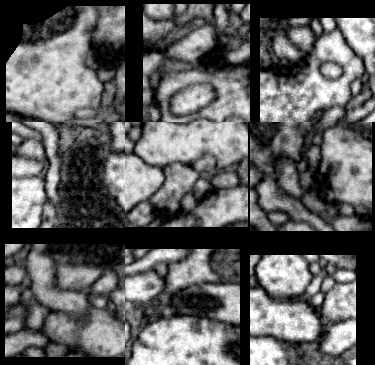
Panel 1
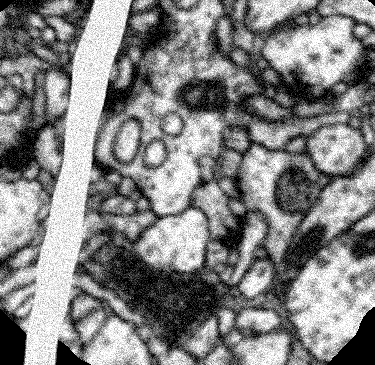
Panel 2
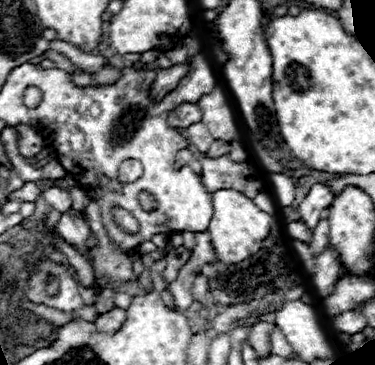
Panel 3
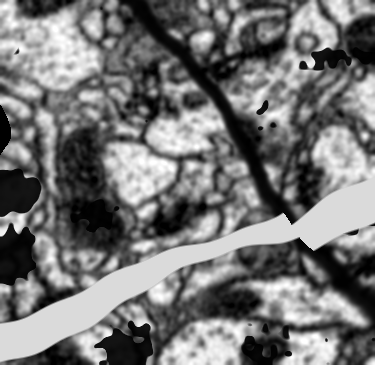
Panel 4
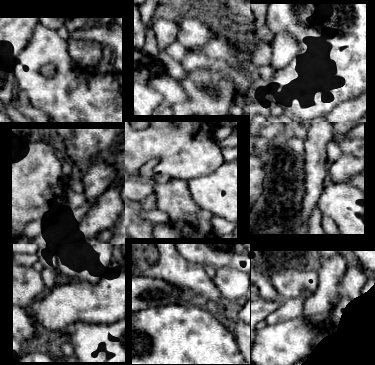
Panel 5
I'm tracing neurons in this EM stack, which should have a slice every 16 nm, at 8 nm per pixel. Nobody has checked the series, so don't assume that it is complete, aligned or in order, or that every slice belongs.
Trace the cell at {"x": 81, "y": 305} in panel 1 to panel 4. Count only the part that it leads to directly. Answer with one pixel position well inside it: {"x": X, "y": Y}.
{"x": 49, "y": 266}

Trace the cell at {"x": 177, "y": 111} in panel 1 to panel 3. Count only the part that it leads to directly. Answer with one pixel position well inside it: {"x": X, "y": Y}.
{"x": 122, "y": 217}

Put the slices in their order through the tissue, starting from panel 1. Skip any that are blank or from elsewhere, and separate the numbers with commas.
1, 2, 3, 4, 5

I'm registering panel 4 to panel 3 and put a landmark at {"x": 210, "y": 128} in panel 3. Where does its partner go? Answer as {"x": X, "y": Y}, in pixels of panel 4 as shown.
{"x": 243, "y": 180}

